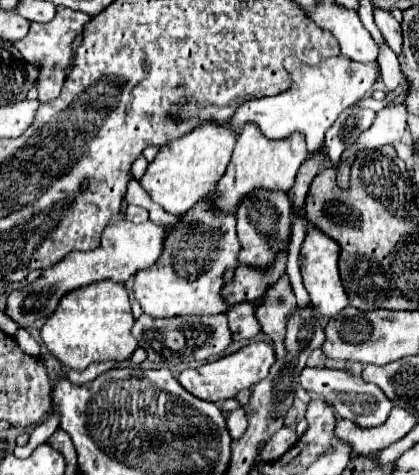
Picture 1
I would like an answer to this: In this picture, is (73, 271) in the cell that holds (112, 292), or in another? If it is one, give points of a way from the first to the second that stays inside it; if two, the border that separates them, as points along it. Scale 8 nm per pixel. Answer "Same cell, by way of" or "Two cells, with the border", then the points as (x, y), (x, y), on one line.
Two cells, with the border (62, 297), (66, 293), (78, 289), (78, 287), (85, 287), (98, 281), (114, 280), (123, 283)

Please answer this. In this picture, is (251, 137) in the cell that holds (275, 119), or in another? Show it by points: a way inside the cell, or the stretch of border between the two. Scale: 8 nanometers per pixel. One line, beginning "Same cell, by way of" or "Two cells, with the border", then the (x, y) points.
Two cells, with the border (239, 132), (247, 124), (256, 124), (257, 128), (260, 128), (266, 137), (269, 137), (269, 140), (285, 139), (292, 136), (295, 132), (300, 133)

